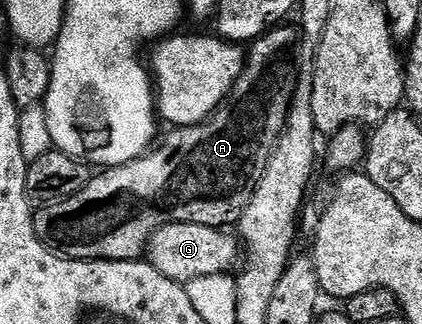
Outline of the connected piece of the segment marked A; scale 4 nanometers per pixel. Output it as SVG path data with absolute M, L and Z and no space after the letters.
M282 23L248 46L245 69L224 103L198 125L170 128L156 147L131 163L114 165L90 176L87 187L53 205L38 208L33 215L37 238L60 256L75 261L136 261L146 256L151 235L171 223L199 223L207 227L236 226L255 195L261 173L267 171L273 149L285 129L293 86L297 83L299 33Z

